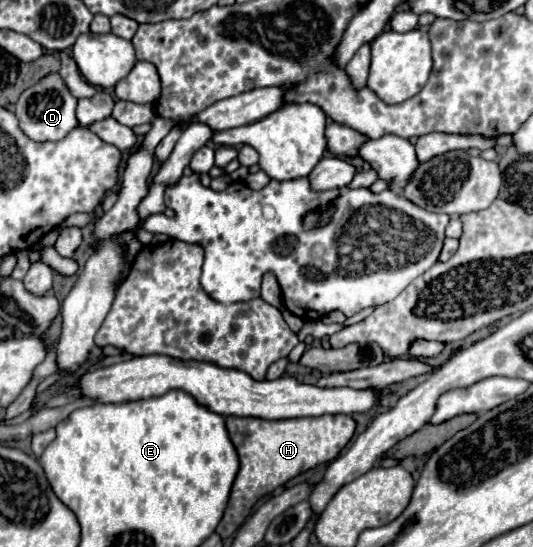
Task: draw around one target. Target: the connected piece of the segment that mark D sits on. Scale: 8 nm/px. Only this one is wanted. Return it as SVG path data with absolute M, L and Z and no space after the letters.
M46 73L38 83L24 89L16 103L16 117L20 121L20 129L34 141L60 141L74 127L78 127L76 103L78 99L68 91L62 77L58 73Z

